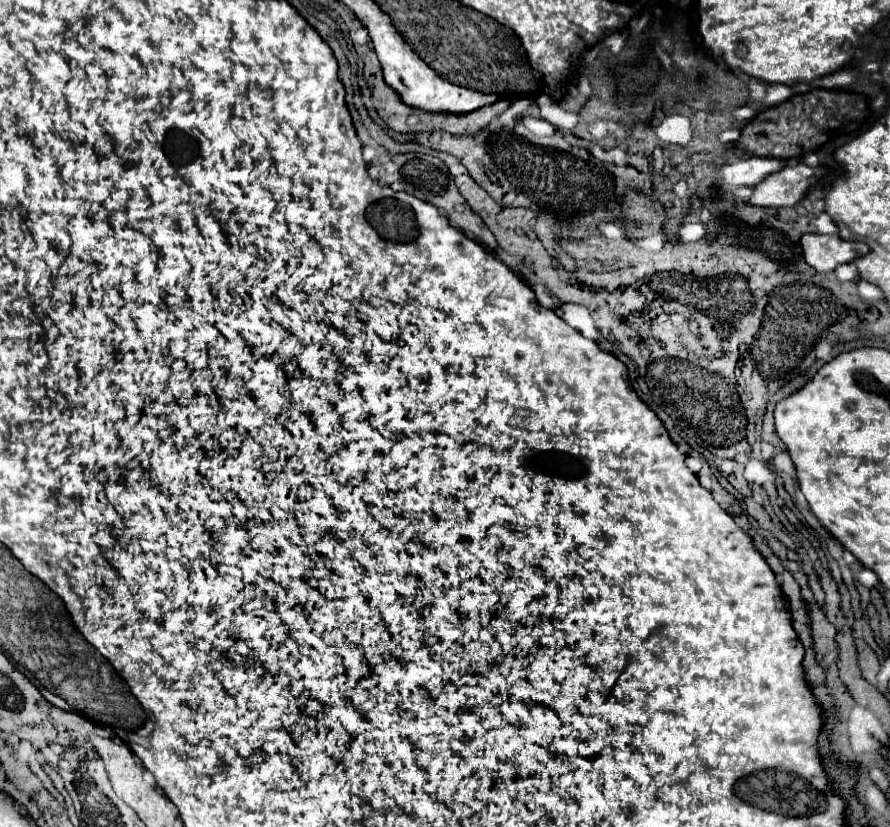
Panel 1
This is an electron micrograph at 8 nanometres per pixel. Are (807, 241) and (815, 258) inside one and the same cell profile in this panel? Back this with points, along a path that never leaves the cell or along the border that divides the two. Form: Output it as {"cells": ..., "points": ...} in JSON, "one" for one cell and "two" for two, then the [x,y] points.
{"cells":"one","points":[[814,249]]}

